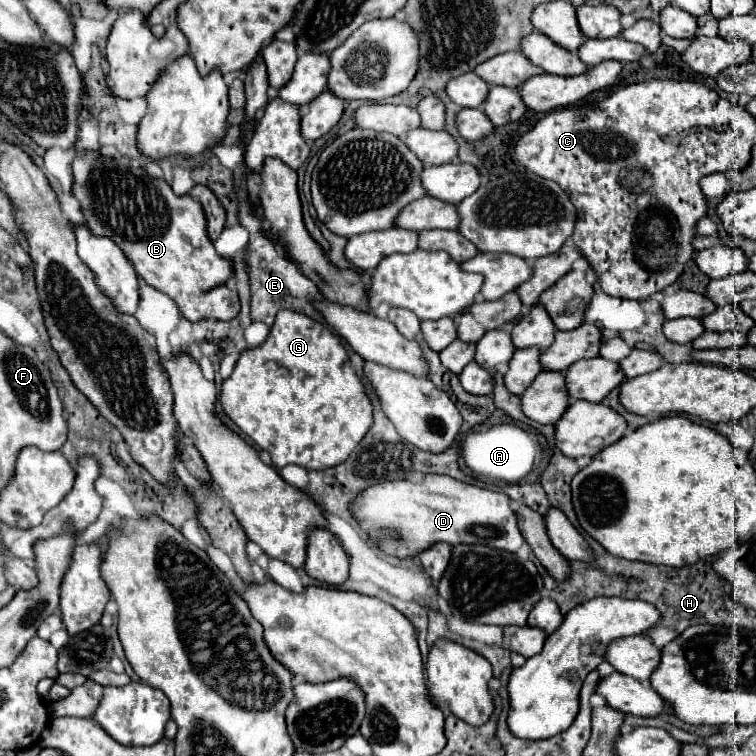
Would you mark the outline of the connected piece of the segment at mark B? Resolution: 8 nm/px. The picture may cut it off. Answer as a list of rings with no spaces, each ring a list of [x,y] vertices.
[[[80,152],[72,162],[74,182],[70,194],[80,202],[84,224],[94,236],[106,236],[118,244],[124,256],[132,262],[136,274],[158,292],[168,294],[184,318],[190,322],[214,318],[228,321],[236,317],[240,310],[238,294],[230,284],[220,284],[232,278],[232,262],[216,254],[210,238],[206,236],[206,216],[194,198],[176,196],[170,184],[162,178],[150,176],[144,166],[132,166],[128,160],[118,162],[116,158],[104,156],[102,152]]]

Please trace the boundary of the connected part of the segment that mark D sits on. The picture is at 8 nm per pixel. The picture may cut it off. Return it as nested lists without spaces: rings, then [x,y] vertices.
[[[436,474],[424,476],[420,482],[384,480],[370,486],[352,502],[352,514],[382,552],[398,558],[416,556],[432,542],[486,544],[508,552],[516,552],[524,544],[508,496]]]

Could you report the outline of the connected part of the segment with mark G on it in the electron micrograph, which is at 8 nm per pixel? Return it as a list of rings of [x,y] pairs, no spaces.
[[[280,310],[270,334],[256,350],[246,350],[236,362],[234,372],[222,384],[222,412],[262,450],[272,454],[272,462],[282,468],[288,464],[306,470],[326,470],[348,458],[364,434],[372,426],[372,404],[364,394],[364,386],[348,364],[348,354],[340,338],[328,326],[304,318],[292,310]]]

